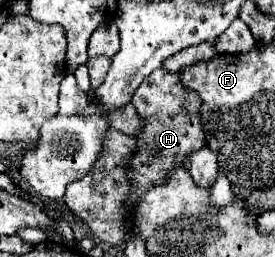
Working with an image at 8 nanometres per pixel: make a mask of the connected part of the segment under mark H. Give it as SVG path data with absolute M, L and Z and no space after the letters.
M158 68L136 90L132 104L146 120L142 134L136 136L138 152L134 154L132 166L128 170L128 178L132 182L130 198L136 200L140 194L144 194L144 190L148 190L148 186L156 186L164 182L164 176L172 170L174 162L180 162L180 158L186 160L190 152L200 150L206 142L204 142L204 130L200 118L200 108L202 108L200 96L194 90L184 90L180 82L180 74Z

